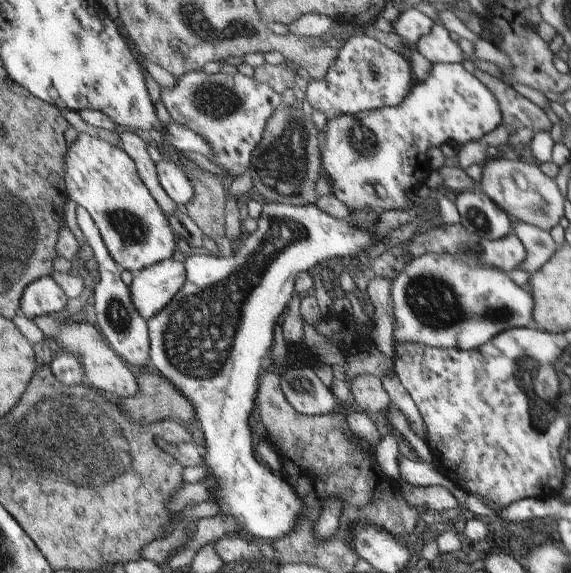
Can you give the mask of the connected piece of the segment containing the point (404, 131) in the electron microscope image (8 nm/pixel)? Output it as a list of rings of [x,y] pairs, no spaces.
[[[432,63],[432,69],[430,69],[428,77],[426,77],[424,81],[417,81],[416,87],[410,91],[410,95],[404,99],[404,103],[400,103],[400,105],[396,107],[379,107],[375,110],[361,111],[358,114],[340,115],[339,118],[332,117],[332,119],[328,120],[324,134],[321,135],[320,157],[322,167],[320,167],[320,174],[321,172],[325,172],[329,175],[333,188],[332,195],[336,195],[344,205],[348,205],[350,211],[374,211],[374,213],[381,215],[385,210],[404,209],[410,205],[410,199],[412,199],[412,197],[410,197],[412,193],[408,193],[408,197],[406,197],[406,189],[410,189],[410,187],[420,188],[431,173],[432,167],[427,153],[432,147],[439,147],[447,143],[459,149],[465,143],[468,143],[468,141],[482,139],[484,135],[488,135],[488,133],[494,131],[502,122],[503,112],[498,97],[490,91],[486,84],[480,79],[476,79],[472,73],[468,73],[462,64]]]

